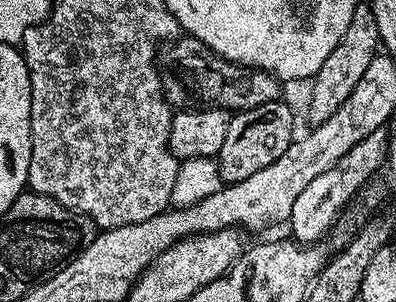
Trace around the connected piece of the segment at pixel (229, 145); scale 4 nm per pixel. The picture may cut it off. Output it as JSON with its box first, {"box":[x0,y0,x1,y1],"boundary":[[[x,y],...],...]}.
{"box":[218,100,292,182],"boundary":[[[278,100],[274,103],[262,103],[262,107],[232,113],[232,122],[226,131],[226,140],[222,143],[218,158],[220,178],[223,182],[250,179],[250,175],[262,171],[262,167],[270,167],[270,163],[274,163],[274,159],[280,158],[282,151],[292,145],[292,109],[284,104],[283,100]]]}

